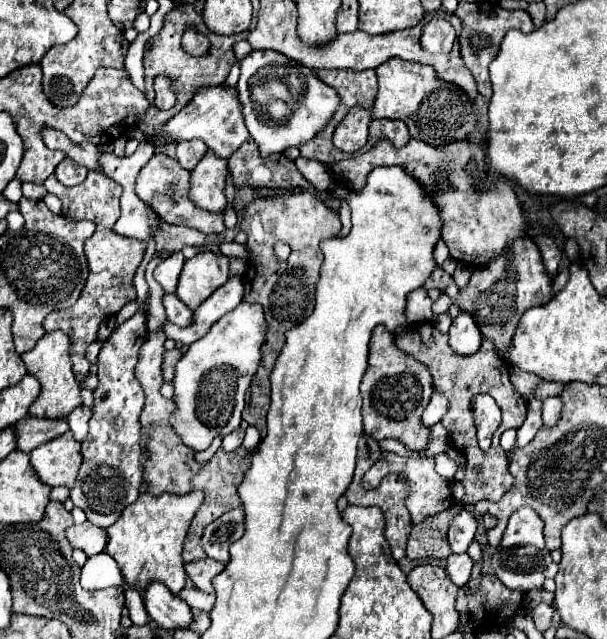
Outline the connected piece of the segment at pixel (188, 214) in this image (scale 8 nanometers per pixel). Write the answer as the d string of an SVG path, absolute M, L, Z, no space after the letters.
M156 152L148 160L148 164L142 168L142 172L138 174L138 180L136 180L138 198L144 204L148 204L150 208L154 208L164 222L190 226L190 228L196 228L196 230L200 230L204 234L220 234L220 232L224 232L226 230L224 212L212 214L212 212L200 210L188 198L188 190L190 190L190 172L184 170L174 158L168 158L166 154L160 154L160 152Z

